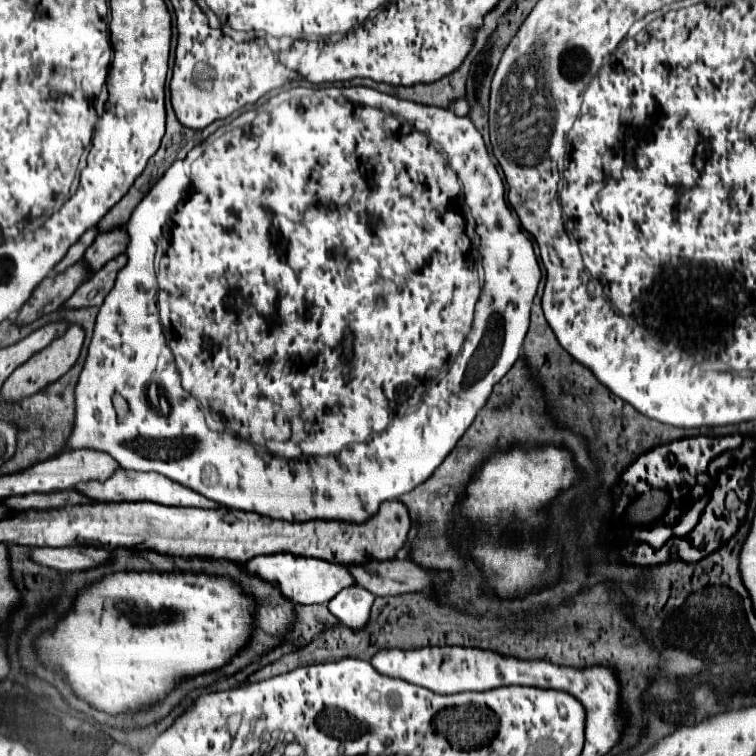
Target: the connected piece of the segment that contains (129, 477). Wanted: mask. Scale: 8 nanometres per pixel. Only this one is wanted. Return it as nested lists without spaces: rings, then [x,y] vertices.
[[[116,471],[106,483],[98,483],[98,481],[92,481],[92,483],[80,483],[78,485],[78,491],[84,493],[86,497],[90,499],[96,499],[96,501],[152,501],[152,503],[160,503],[160,505],[168,505],[168,507],[204,507],[204,509],[212,509],[212,507],[220,507],[218,503],[198,495],[196,491],[188,489],[188,487],[182,487],[174,481],[170,481],[168,477],[164,475],[158,475],[158,473],[138,473],[138,471]]]

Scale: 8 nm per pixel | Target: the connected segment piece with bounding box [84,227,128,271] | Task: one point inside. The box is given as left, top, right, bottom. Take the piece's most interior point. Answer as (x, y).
(105, 247)

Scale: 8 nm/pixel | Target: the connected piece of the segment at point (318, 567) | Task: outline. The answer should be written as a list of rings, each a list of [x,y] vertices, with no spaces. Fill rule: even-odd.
[[[274,553],[274,555],[260,555],[244,563],[244,569],[250,575],[260,577],[266,583],[274,583],[280,593],[300,605],[314,605],[314,603],[328,603],[332,597],[336,597],[342,589],[354,587],[354,577],[350,575],[350,569],[346,565],[334,565],[324,563],[320,559],[308,559],[308,557],[294,557],[290,553]]]

